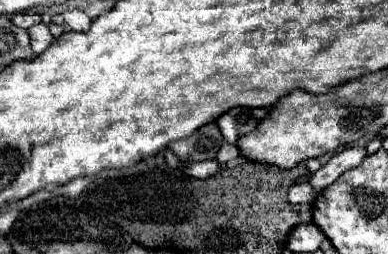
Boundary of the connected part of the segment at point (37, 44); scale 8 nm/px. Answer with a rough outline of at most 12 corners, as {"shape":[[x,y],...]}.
{"shape":[[43,22],[31,26],[31,48],[35,54],[47,50],[53,36]]}

